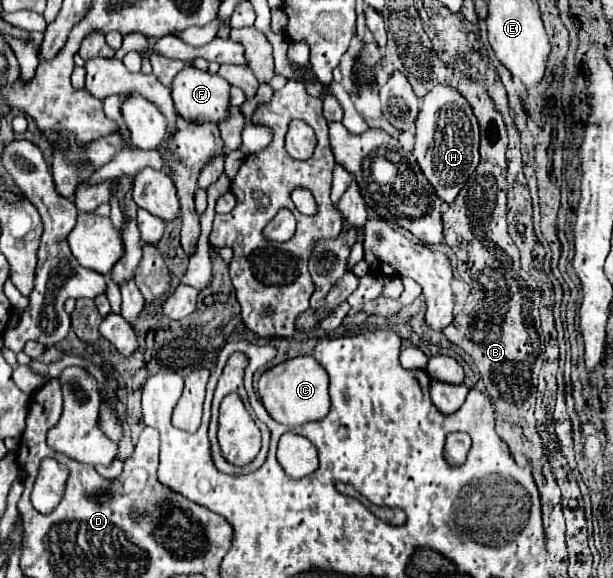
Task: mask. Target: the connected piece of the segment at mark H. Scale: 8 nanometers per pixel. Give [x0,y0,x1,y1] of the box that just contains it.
[413,84,479,204]

